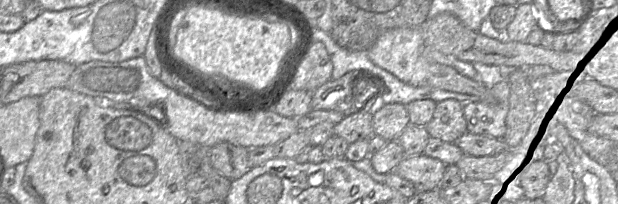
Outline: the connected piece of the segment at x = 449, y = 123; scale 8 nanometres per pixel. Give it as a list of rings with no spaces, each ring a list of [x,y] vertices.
[[[456,99],[436,102],[432,119],[425,127],[431,138],[455,143],[467,132],[462,103]]]

